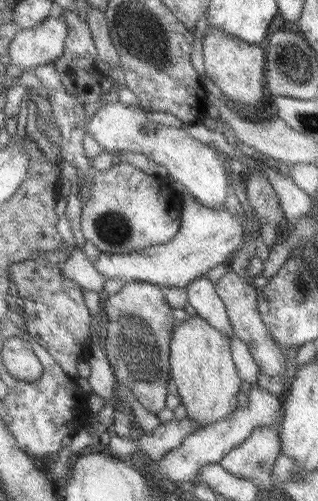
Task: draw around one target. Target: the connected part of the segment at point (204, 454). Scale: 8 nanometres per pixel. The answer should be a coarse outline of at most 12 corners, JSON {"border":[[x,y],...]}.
{"border":[[250,388],[230,416],[192,431],[156,461],[164,482],[192,481],[254,427],[278,426],[281,398]]}

